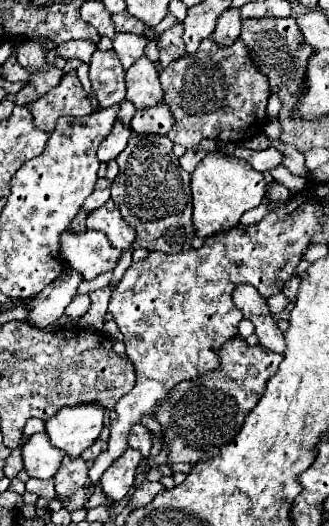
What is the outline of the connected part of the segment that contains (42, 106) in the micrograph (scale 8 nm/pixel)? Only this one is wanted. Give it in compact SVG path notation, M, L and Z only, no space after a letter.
M68 72L62 76L60 84L40 96L38 100L26 106L32 112L32 122L42 132L52 132L56 118L60 116L86 116L92 114L90 100L76 76L76 72Z

